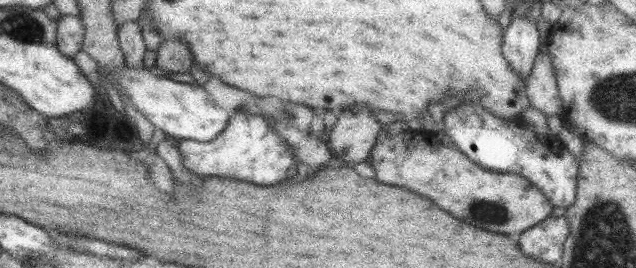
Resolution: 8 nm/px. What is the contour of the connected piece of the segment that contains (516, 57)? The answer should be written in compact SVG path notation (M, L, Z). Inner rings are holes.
M524 16L512 19L503 32L500 43L504 60L522 80L528 78L539 49L535 23Z

